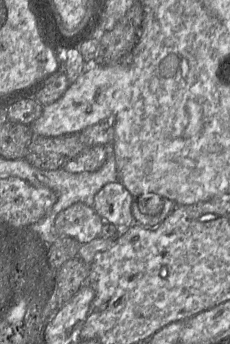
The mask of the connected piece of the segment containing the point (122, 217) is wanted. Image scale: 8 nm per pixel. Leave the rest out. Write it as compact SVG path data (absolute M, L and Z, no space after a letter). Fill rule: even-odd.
M119 182L108 183L94 197L93 208L104 222L112 223L120 230L134 223L132 215L133 196Z

